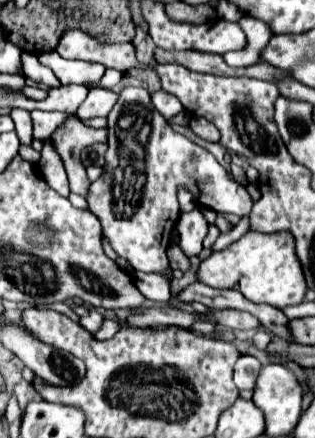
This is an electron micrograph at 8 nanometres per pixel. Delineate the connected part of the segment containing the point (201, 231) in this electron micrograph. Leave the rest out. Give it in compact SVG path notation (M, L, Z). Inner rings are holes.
M193 209L189 213L181 213L179 223L177 223L177 231L179 231L179 247L187 257L197 257L203 249L203 237L207 235L207 221L205 217Z

